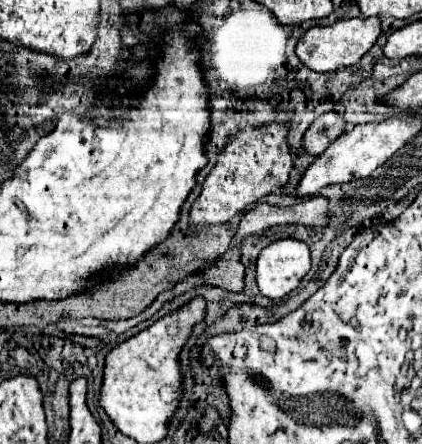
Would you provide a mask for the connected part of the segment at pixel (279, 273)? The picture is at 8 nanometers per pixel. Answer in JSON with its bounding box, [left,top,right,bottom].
[257,238,311,300]

